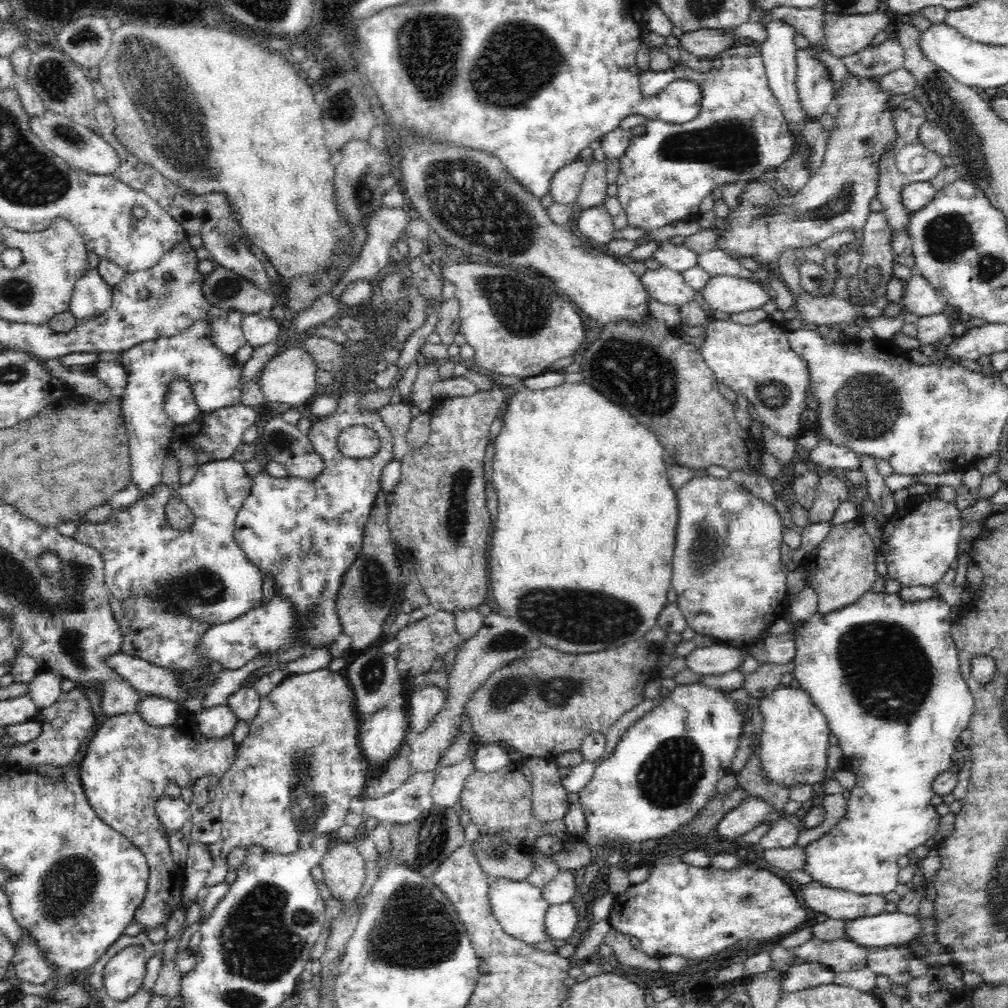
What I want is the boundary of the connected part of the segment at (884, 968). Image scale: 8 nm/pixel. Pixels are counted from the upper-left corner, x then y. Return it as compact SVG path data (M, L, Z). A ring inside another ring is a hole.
M902 944L881 947L867 956L867 967L876 975L888 976L892 982L906 986L912 979L908 972L912 955L908 949L909 946Z

